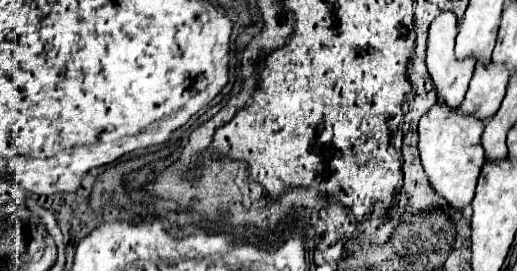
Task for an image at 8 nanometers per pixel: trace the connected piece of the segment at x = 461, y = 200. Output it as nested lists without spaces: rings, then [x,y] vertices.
[[[437,102],[419,122],[419,152],[425,174],[433,190],[457,210],[463,210],[475,196],[479,170],[485,162],[485,150],[481,146],[483,130],[483,120],[467,116],[459,110],[459,106],[451,108],[445,102]]]

